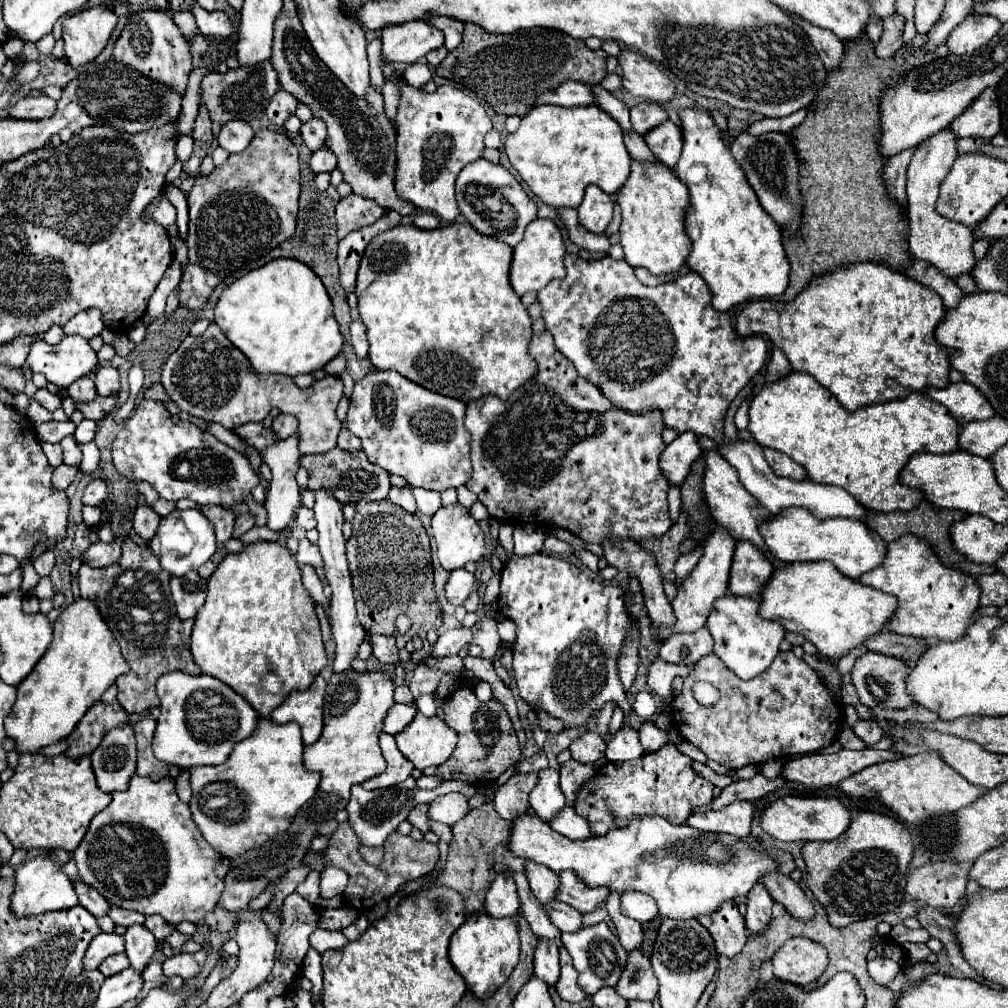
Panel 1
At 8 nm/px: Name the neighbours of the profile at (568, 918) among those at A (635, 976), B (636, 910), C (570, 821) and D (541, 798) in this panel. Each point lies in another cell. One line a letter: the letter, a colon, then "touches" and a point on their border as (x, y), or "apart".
A: apart
B: apart
C: apart
D: apart

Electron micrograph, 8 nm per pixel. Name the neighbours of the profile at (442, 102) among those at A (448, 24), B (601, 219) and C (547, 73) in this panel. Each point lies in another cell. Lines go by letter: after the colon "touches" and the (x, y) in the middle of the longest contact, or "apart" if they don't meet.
A: apart
B: apart
C: touches (464, 89)

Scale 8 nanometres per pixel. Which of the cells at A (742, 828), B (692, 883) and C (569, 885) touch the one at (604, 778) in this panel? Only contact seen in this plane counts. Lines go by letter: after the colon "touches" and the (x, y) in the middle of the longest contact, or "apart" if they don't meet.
A: touches (692, 813)
B: touches (641, 814)
C: apart

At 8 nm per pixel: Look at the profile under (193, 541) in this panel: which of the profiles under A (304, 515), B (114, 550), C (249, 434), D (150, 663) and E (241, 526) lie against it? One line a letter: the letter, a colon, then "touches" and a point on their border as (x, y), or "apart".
A: apart
B: apart
C: apart
D: touches (159, 561)
E: apart

